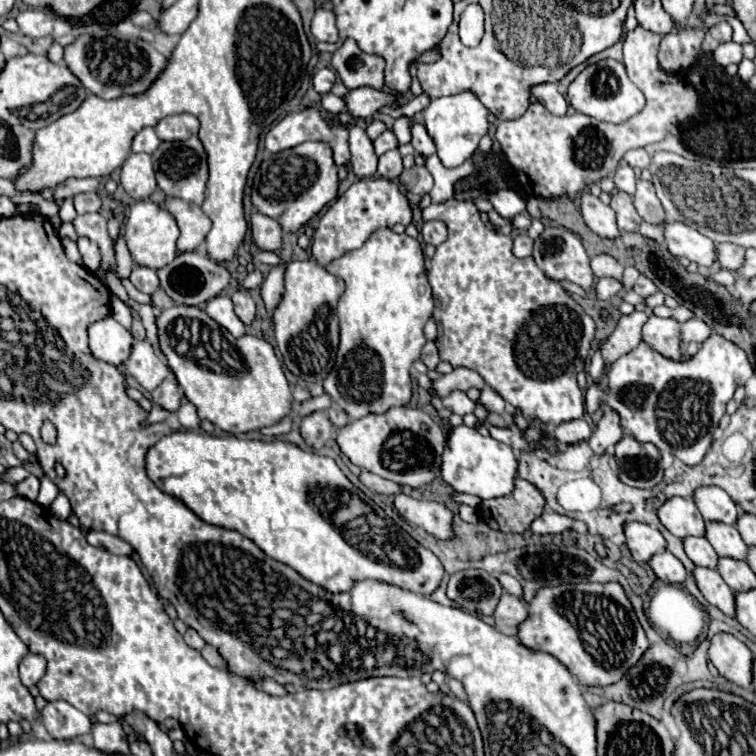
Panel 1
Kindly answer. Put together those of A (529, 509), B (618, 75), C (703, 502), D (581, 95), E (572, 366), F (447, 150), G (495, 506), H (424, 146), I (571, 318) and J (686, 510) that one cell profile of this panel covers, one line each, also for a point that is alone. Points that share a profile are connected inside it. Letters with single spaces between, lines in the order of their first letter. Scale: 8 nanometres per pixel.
A G
B D
C
E I
F
H
J

